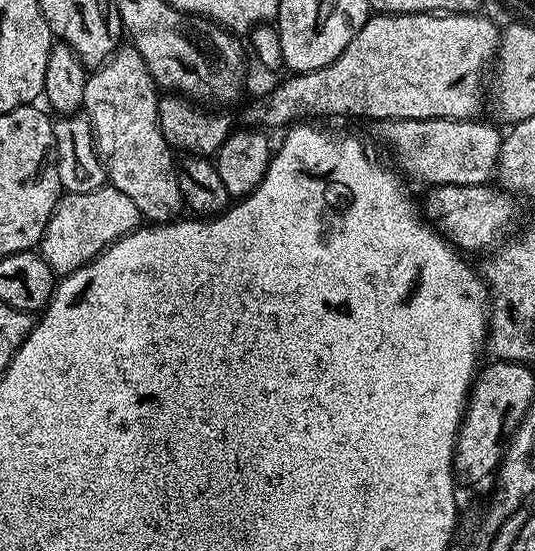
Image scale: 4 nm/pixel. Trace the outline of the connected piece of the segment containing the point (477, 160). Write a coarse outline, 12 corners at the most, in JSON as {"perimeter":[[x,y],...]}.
{"perimeter":[[385,119],[409,180],[487,184],[504,135],[476,119]]}

